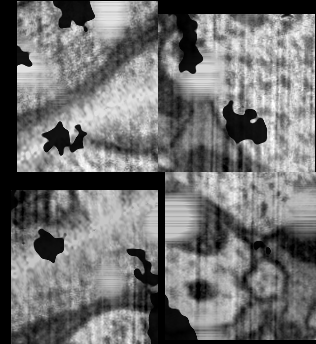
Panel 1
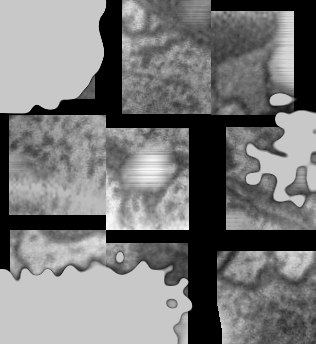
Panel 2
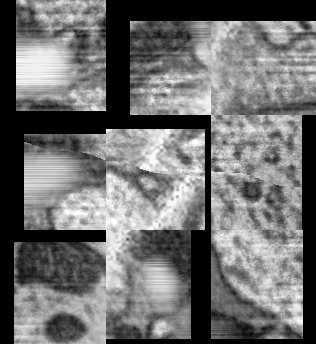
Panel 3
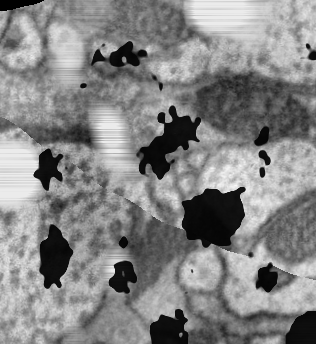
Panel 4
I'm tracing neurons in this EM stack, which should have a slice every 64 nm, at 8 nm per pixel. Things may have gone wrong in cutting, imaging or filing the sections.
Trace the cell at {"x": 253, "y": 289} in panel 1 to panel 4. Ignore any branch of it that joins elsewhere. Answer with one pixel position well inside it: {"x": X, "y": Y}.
{"x": 202, "y": 270}

